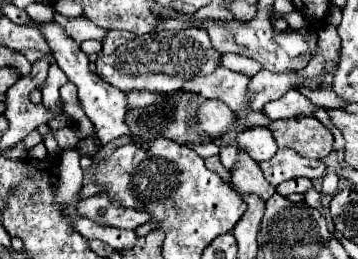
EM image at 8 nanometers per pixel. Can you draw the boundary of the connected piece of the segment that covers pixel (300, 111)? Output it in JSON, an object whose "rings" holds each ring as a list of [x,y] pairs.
{"rings":[[[298,90],[286,92],[282,98],[266,104],[262,110],[272,120],[284,120],[284,118],[296,118],[296,116],[314,116],[316,106]]]}

